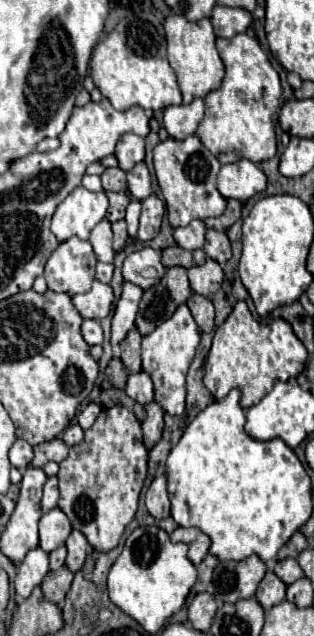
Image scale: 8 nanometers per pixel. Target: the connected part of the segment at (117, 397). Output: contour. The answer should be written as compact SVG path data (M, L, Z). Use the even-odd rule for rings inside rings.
M110 387L110 389L102 391L102 395L100 395L100 403L102 403L102 407L112 407L112 405L120 403L120 405L132 409L140 421L142 421L144 415L146 415L144 407L142 407L138 401L130 399L130 397L126 395L126 391L124 391L124 389L118 389L118 387Z

